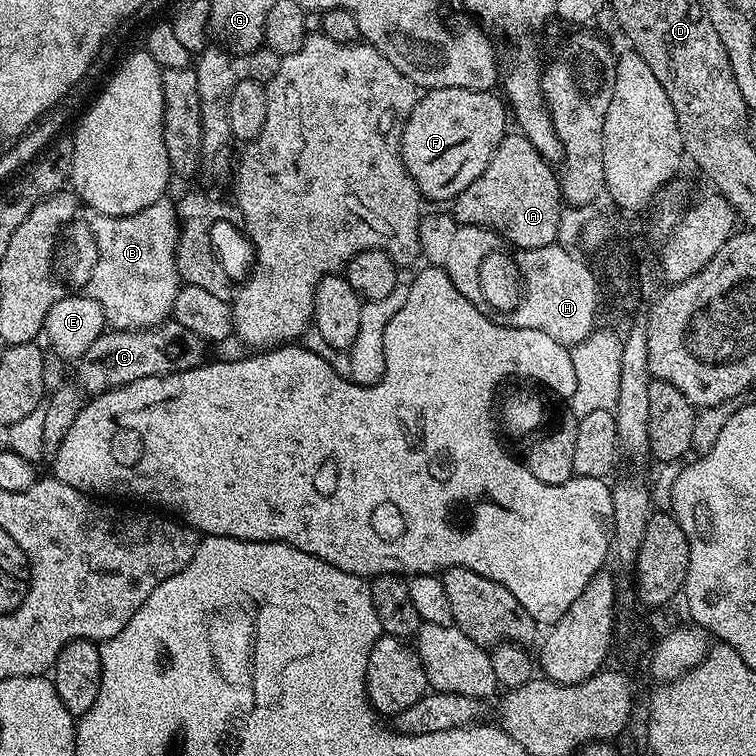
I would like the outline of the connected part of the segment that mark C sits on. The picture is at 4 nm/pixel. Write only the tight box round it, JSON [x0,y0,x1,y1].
[75,320,205,395]

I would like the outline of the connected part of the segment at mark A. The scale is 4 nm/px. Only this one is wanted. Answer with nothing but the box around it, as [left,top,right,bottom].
[450,134,562,250]

